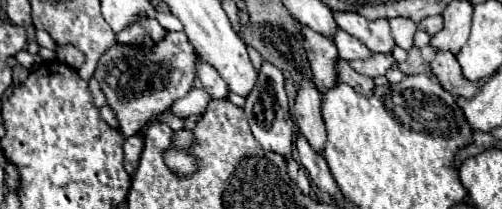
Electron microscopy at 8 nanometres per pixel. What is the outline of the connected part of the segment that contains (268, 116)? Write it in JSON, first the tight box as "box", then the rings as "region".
{"box":[245,63,295,157],"region":[[[263,63],[261,71],[259,71],[259,79],[257,79],[253,91],[247,95],[245,113],[247,113],[247,119],[249,119],[251,131],[253,131],[255,139],[261,143],[261,147],[265,151],[273,151],[273,153],[279,153],[283,157],[289,157],[291,147],[293,147],[295,123],[293,123],[291,113],[289,113],[289,103],[287,103],[283,83],[285,83],[283,73],[275,65]]]}

